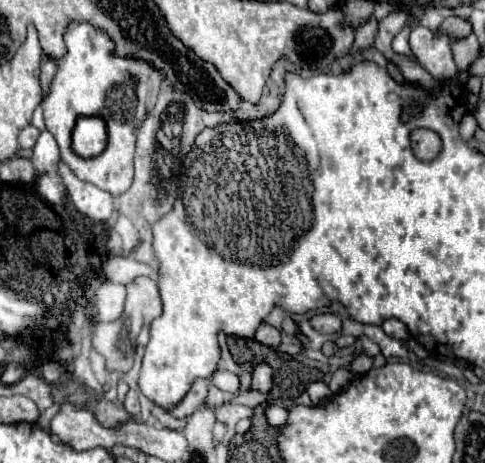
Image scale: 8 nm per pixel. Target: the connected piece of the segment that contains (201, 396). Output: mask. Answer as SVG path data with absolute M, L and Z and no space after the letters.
M198 378L192 388L188 390L188 394L182 398L182 402L178 402L178 406L172 406L170 412L176 416L176 418L186 418L190 416L194 410L198 410L204 400L206 400L206 394L208 394L208 386L210 382L204 380L204 378Z

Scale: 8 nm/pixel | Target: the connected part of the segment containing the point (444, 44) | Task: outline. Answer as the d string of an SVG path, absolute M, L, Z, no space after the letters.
M416 26L410 32L410 48L418 62L436 78L452 78L456 66L452 60L450 38L444 32L430 30L426 26Z

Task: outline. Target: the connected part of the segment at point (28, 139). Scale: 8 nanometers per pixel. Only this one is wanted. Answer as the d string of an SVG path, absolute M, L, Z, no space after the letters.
M26 126L26 128L20 132L20 136L18 136L18 144L20 144L20 148L32 148L32 146L36 144L36 140L38 140L38 134L40 134L38 128L34 128L34 126Z

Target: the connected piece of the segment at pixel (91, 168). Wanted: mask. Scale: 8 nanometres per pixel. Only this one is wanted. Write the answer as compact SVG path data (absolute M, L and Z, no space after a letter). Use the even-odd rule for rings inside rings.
M70 22L64 32L66 54L56 62L56 74L48 94L42 98L42 110L46 128L58 142L60 158L72 168L72 172L86 182L118 196L126 192L134 178L134 142L136 130L154 108L158 92L166 76L154 64L142 58L122 58L114 50L114 40L90 22ZM80 116L100 116L108 128L108 148L94 158L74 156L70 136Z

